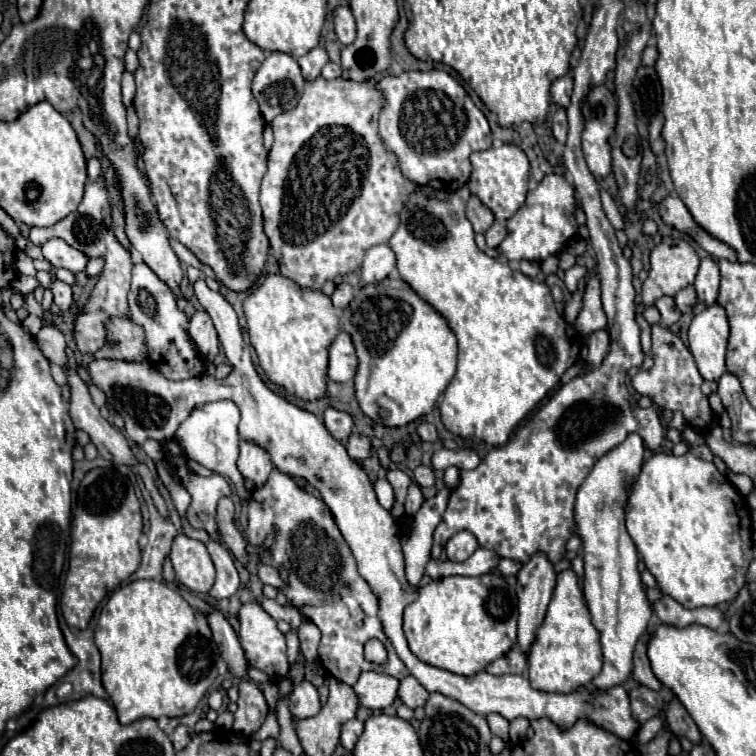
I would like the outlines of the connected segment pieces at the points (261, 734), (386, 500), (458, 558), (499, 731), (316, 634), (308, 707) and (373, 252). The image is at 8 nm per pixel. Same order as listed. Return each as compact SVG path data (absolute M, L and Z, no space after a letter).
M270 710L270 714L268 714L266 720L264 720L264 724L260 726L258 732L252 734L252 738L258 740L258 742L264 742L266 738L274 738L274 740L278 740L278 734L280 734L280 726L278 726L278 722L276 722L276 714L274 714L274 710Z
M376 480L374 482L374 490L376 490L376 496L378 496L378 502L390 510L392 504L394 504L394 494L392 494L392 486L388 480Z
M460 530L456 536L452 536L446 544L446 554L448 560L452 562L462 562L466 558L470 558L474 554L474 550L478 548L476 538L468 532L468 530Z
M488 714L486 720L488 720L488 724L490 724L492 736L498 736L498 738L504 740L504 744L510 744L510 736L508 736L508 726L510 726L510 722L504 720L504 716L500 716L500 714Z
M304 622L302 628L298 630L300 636L300 652L306 658L308 664L314 662L314 658L318 656L318 644L320 644L320 630L316 628L316 624L312 622Z
M302 682L292 690L290 712L296 718L316 716L316 712L320 712L320 698L318 698L318 690L314 688L314 684Z
M388 244L372 246L364 256L362 284L378 284L380 280L388 278L394 268L396 268L396 258Z

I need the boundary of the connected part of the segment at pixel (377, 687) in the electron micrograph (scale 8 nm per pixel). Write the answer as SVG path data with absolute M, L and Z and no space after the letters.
M364 672L358 678L354 690L356 690L362 706L366 706L370 710L382 710L396 700L398 686L400 686L400 682L390 674Z

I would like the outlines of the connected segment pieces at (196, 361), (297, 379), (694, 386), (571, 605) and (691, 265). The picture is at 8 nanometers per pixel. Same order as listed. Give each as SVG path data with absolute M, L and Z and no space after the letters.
M134 264L132 268L132 288L128 294L128 304L130 304L130 316L142 324L146 332L146 346L152 364L164 372L166 378L170 380L184 380L184 378L194 378L204 372L204 362L200 354L190 346L188 342L188 318L182 310L176 306L176 298L172 290L144 264Z
M268 274L264 284L246 298L244 314L250 342L270 382L304 402L320 400L326 394L328 348L340 332L332 300L322 292L300 288L284 276Z
M658 324L652 326L652 360L654 366L650 370L632 376L632 386L636 388L636 392L650 396L654 404L662 408L668 408L672 412L680 410L692 428L696 428L698 432L708 432L716 424L716 420L710 410L708 398L700 390L704 380L694 364L694 358L676 334Z
M564 570L558 574L558 584L554 596L548 604L546 618L536 630L536 640L528 650L528 672L530 684L542 692L568 694L586 686L602 670L602 650L600 632L592 624L590 610L586 606L582 588L574 570Z
M664 236L662 242L658 246L654 246L654 250L650 254L650 264L652 264L650 274L648 274L648 278L644 280L644 286L642 286L642 302L646 306L652 306L662 296L676 296L678 290L692 284L694 276L696 276L696 268L700 264L700 258L684 238Z

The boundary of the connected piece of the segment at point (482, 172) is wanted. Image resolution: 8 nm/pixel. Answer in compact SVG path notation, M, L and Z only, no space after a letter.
M500 144L484 152L474 152L470 156L470 162L472 162L472 176L468 182L470 192L476 194L494 212L498 220L508 220L510 216L514 216L514 212L524 204L528 192L530 166L526 154L514 144Z

